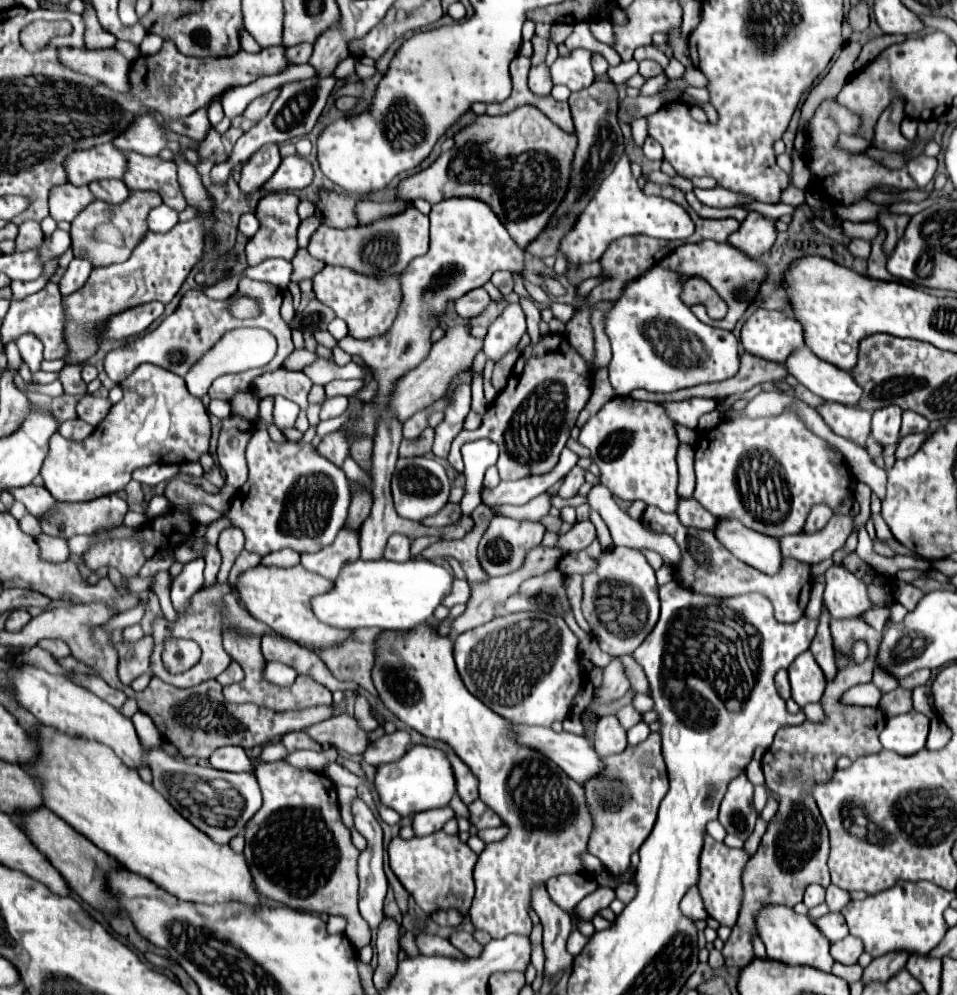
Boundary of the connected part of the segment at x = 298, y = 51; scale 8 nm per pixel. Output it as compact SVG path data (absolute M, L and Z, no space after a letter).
M304 42L304 44L298 44L298 46L288 48L288 56L290 56L290 60L292 60L294 64L304 64L304 62L310 60L310 56L312 56L312 48L314 48L314 44Z

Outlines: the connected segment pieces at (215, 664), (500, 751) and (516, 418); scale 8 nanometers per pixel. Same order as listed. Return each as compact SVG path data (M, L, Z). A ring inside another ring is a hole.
M216 584L214 588L202 588L200 594L196 594L192 600L190 600L190 608L186 612L186 616L180 616L176 624L168 624L166 620L158 620L154 624L154 652L150 656L150 668L152 668L152 674L158 676L160 680L172 684L172 686L178 686L178 688L190 688L190 686L198 686L200 682L206 682L210 678L216 678L220 672L224 672L230 664L230 658L222 646L222 636L220 636L220 630L222 630L222 620L224 620L224 614L220 610L220 614L216 614L216 610L212 610L212 604L222 600L226 594L230 594L232 588L228 584ZM168 638L186 638L186 640L194 640L200 648L202 648L202 658L200 662L182 672L182 674L172 674L164 668L164 662L162 662L162 652L164 652L164 642Z
M426 624L412 628L412 632L406 636L400 636L398 632L386 632L378 640L372 680L380 700L392 714L398 716L398 720L426 738L446 742L458 754L458 758L466 762L466 766L480 782L480 800L484 800L502 818L504 826L508 826L506 838L486 844L484 852L478 856L474 868L476 896L470 906L474 928L488 932L492 938L504 938L508 934L530 936L532 890L546 884L548 878L586 872L582 854L586 852L588 838L592 834L592 814L584 798L584 786L574 782L568 774L564 774L564 770L560 770L560 766L556 766L550 758L544 758L544 754L516 742L512 724L474 698L462 684L454 666L452 640L448 636L438 636Z
M542 336L538 344L530 344L522 352L522 358L518 358L508 378L508 386L490 404L480 428L472 432L462 430L454 438L448 462L462 472L464 466L460 446L476 438L492 438L500 446L500 480L520 480L550 472L558 464L558 456L570 438L570 430L574 428L580 410L590 398L592 372L594 370L590 370L590 366L576 354L564 336Z

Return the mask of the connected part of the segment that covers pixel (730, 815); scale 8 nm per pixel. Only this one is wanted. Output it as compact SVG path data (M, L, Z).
M742 770L728 784L728 792L720 804L718 822L726 828L728 834L740 836L742 840L746 840L752 834L758 818L752 798L754 798L754 786L748 780L746 772Z

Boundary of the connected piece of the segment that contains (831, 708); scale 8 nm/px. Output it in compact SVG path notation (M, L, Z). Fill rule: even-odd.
M862 616L856 618L844 618L844 620L830 620L832 640L834 648L842 654L850 656L850 648L854 640L866 640L870 646L870 660L856 666L848 664L848 668L840 670L836 678L826 686L826 692L822 696L822 704L826 710L824 722L804 722L800 726L784 726L776 732L776 738L772 746L762 756L762 770L766 776L766 784L772 792L780 794L780 808L772 822L768 824L766 834L762 836L758 852L748 860L742 876L744 884L744 900L740 908L740 916L736 926L732 928L732 936L722 948L722 954L726 958L726 966L738 966L744 968L754 958L754 946L752 938L758 936L756 930L756 916L758 912L768 904L782 904L794 908L798 902L802 902L804 890L810 884L828 886L830 884L830 872L826 866L828 860L828 830L824 826L824 820L816 808L816 802L810 794L808 780L824 780L830 778L836 770L836 760L840 756L848 758L860 758L864 754L876 754L882 750L882 744L878 740L878 734L884 728L884 714L880 708L866 708L866 706L842 706L838 700L840 696L856 684L870 682L872 670L874 670L874 654L880 644L880 634L872 630L864 622Z

